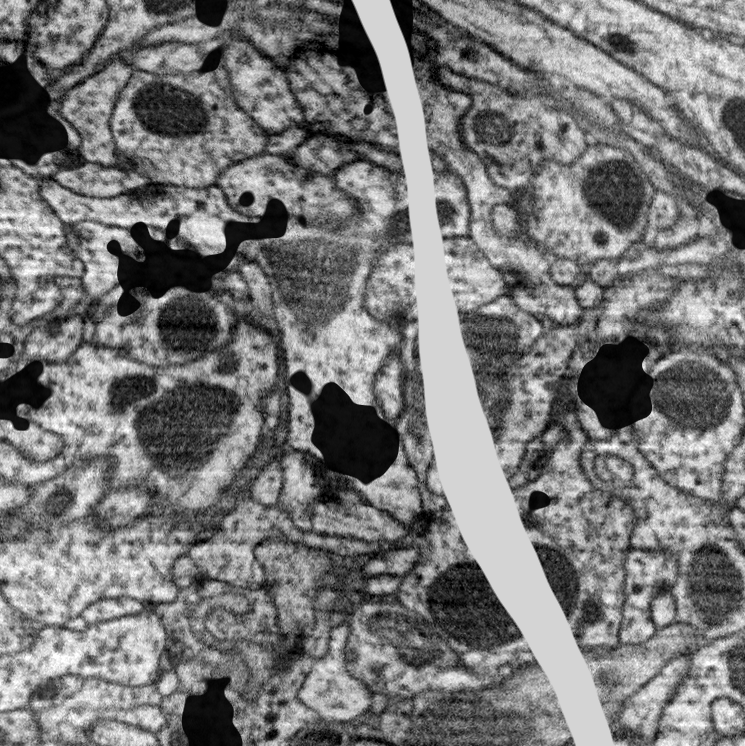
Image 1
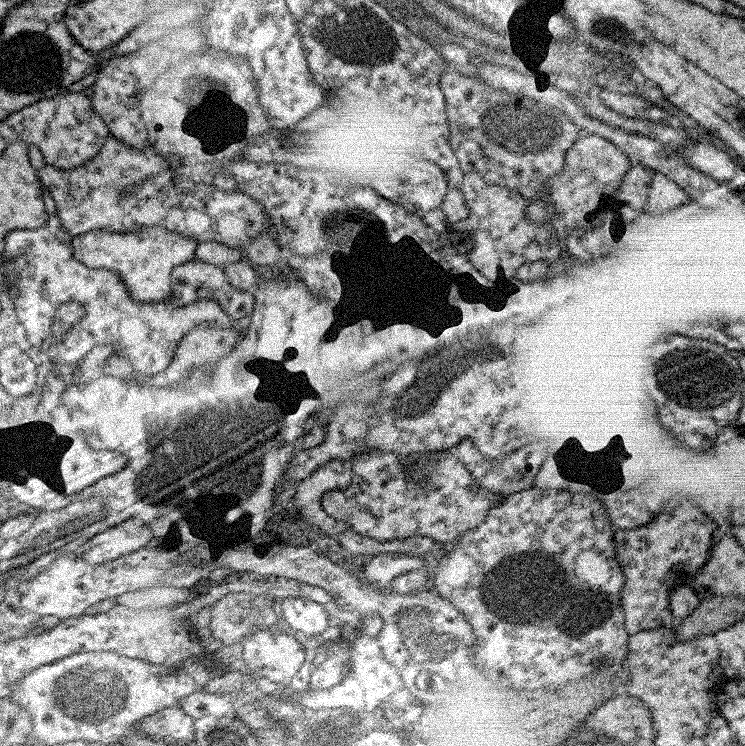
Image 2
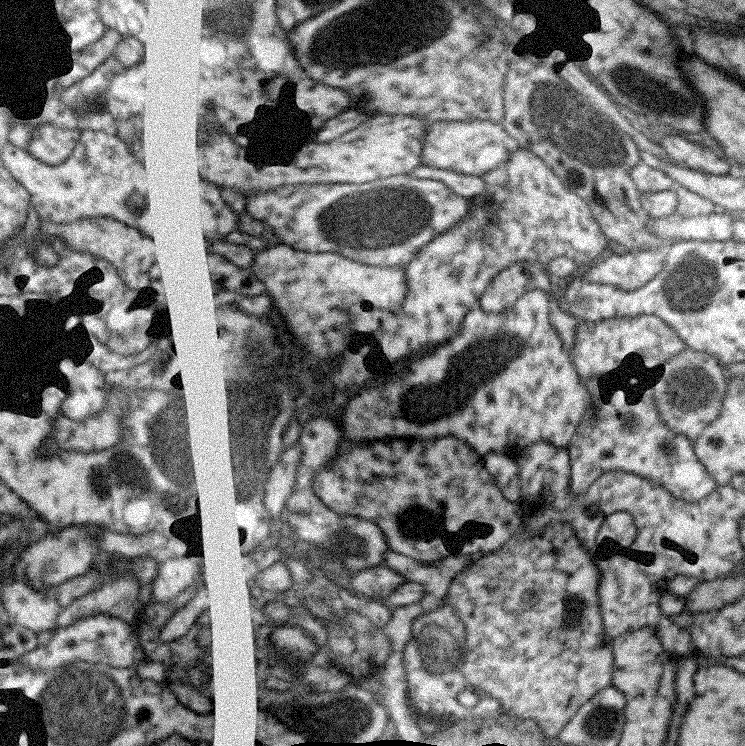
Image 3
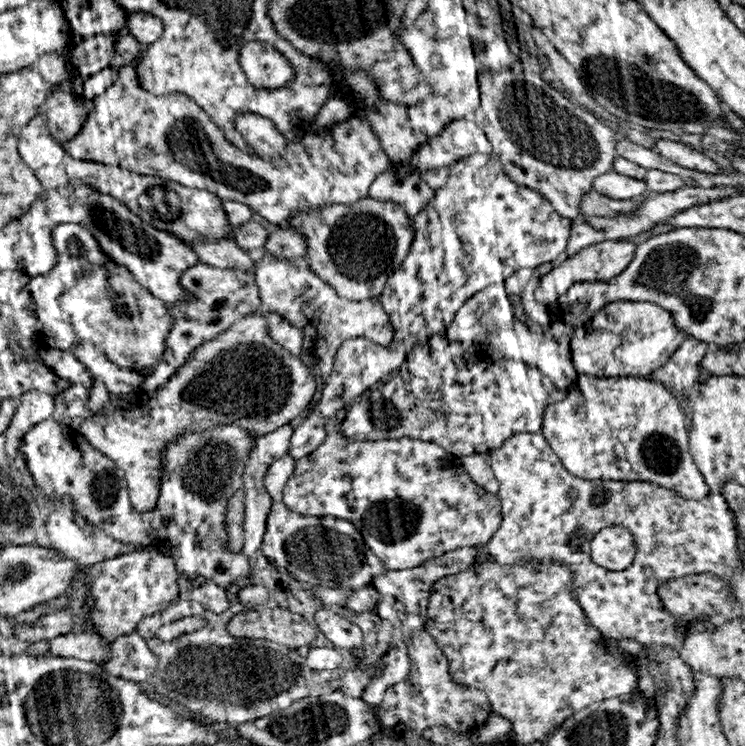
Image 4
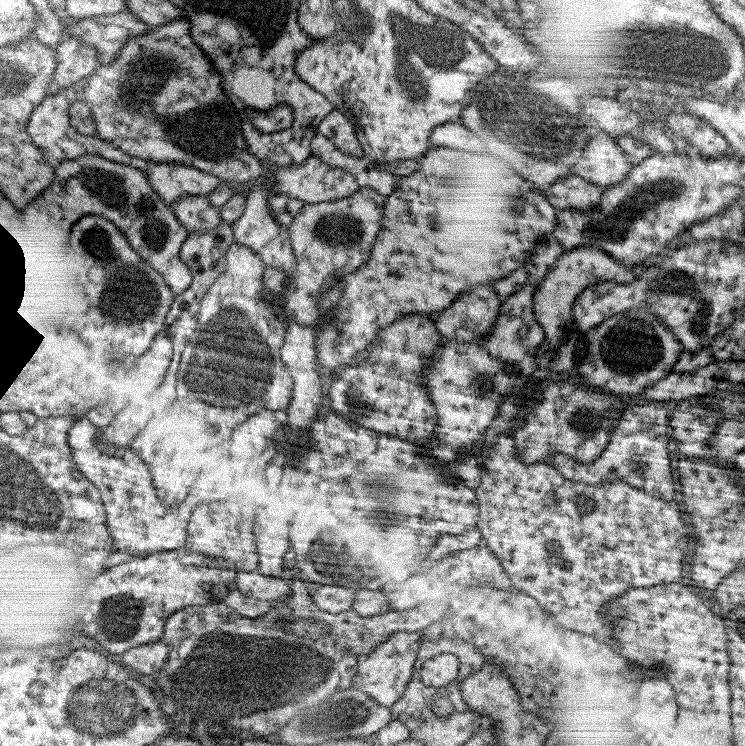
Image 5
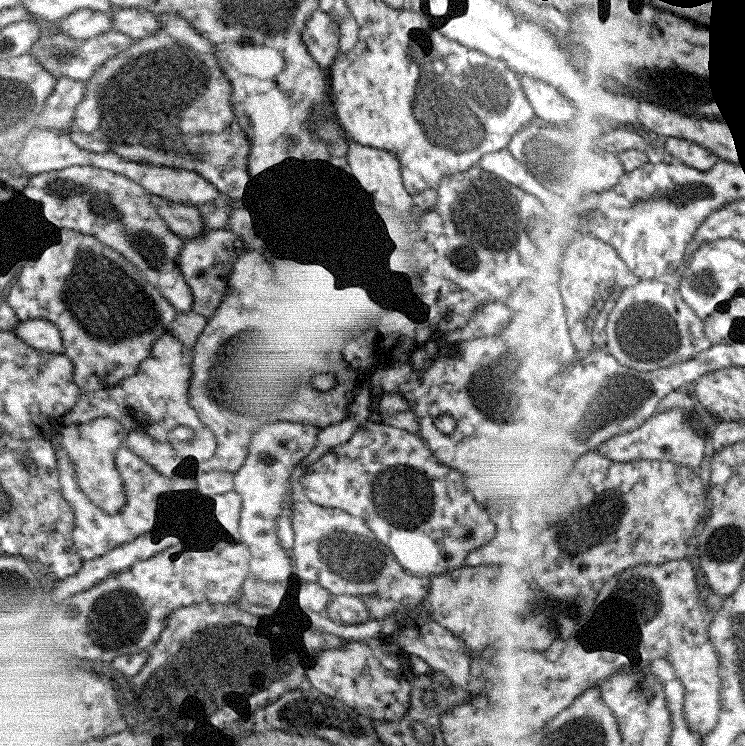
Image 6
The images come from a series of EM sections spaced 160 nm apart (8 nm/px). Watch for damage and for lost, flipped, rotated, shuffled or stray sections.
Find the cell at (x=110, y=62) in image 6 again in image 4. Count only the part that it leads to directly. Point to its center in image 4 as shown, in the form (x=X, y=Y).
(x=171, y=136)

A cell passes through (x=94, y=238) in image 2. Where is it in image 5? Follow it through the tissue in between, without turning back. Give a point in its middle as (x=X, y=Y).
(x=94, y=185)

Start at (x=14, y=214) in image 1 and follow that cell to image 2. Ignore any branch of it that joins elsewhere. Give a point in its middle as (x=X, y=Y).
(x=41, y=269)

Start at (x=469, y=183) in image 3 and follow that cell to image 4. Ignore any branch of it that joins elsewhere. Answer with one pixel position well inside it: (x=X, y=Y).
(x=402, y=185)

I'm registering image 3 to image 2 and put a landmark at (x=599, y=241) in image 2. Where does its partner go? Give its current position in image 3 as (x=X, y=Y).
(x=631, y=246)

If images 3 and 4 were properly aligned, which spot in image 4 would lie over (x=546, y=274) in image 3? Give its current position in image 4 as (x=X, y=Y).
(x=506, y=287)

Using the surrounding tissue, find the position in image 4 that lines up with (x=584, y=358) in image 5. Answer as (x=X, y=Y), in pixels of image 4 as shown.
(x=597, y=340)

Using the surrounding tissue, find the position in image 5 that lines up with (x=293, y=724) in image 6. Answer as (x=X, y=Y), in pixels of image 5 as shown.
(x=315, y=734)

